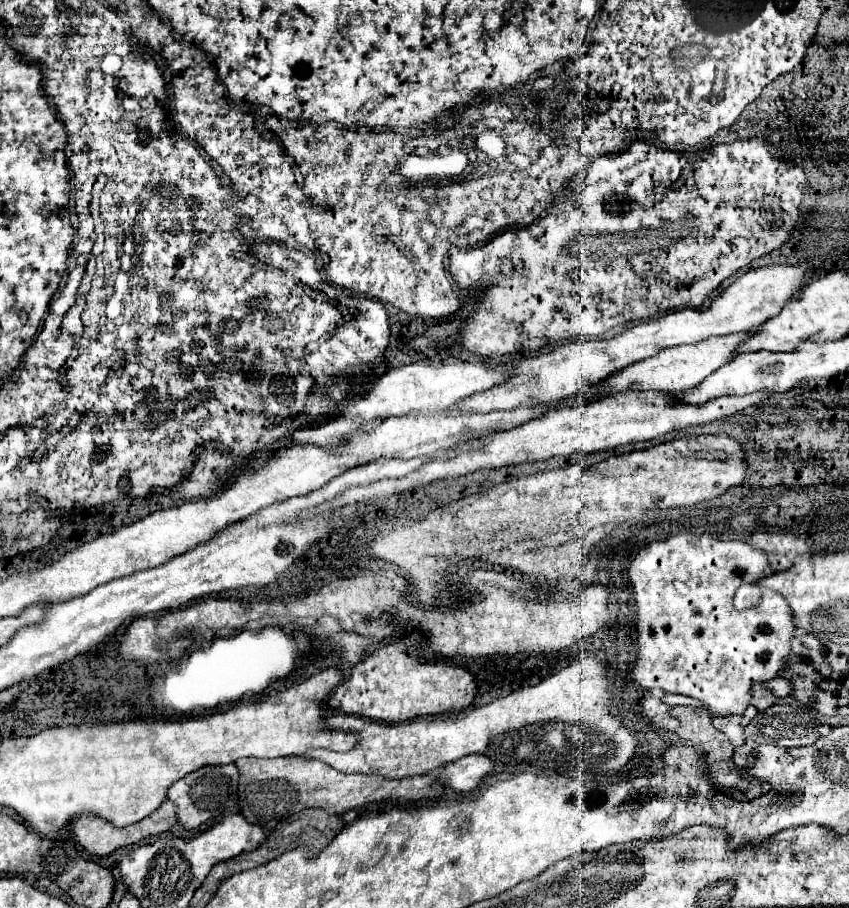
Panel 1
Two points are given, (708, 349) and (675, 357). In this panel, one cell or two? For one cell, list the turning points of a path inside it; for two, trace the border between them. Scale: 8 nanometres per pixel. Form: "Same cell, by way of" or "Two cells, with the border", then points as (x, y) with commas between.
Same cell, by way of (692, 356)

